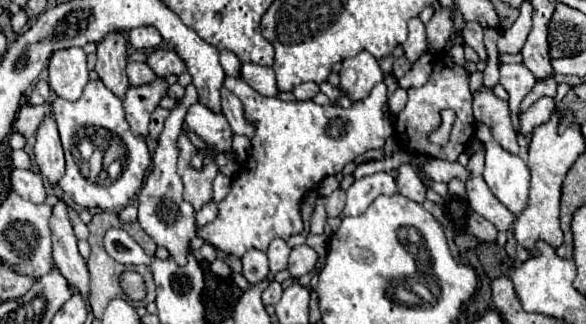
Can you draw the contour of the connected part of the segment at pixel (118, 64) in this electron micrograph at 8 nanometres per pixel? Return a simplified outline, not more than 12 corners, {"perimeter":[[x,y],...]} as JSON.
{"perimeter":[[108,33],[98,43],[96,73],[124,97],[126,37]]}

